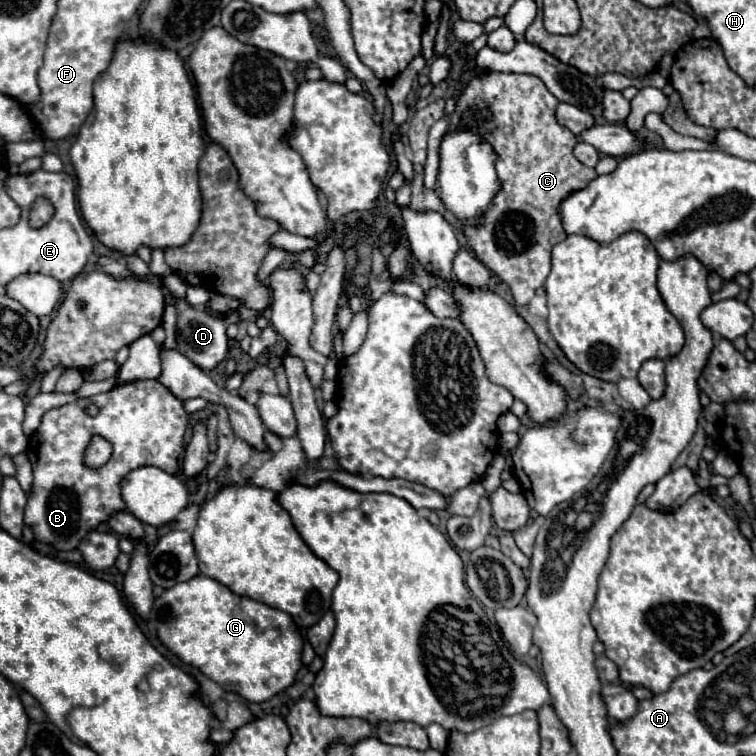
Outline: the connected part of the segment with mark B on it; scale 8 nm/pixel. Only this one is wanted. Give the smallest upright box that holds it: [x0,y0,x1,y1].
[24,380,186,550]

